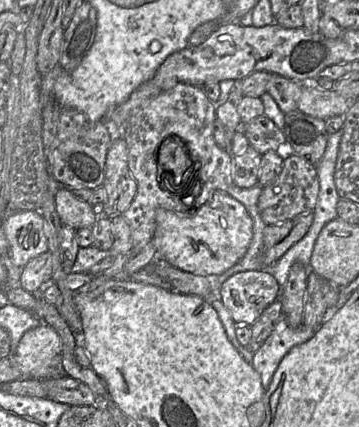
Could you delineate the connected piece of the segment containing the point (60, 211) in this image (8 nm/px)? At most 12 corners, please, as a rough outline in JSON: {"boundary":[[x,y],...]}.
{"boundary":[[64,186],[55,193],[61,223],[75,230],[98,218],[87,199]]}

